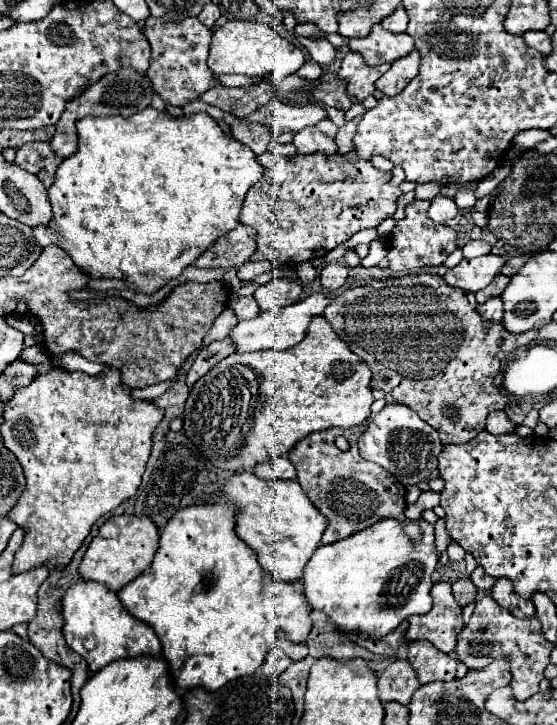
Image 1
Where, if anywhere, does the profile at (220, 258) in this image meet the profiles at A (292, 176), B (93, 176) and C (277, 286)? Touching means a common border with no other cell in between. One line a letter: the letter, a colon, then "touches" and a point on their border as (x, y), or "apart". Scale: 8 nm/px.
A: touches (255, 238)
B: touches (216, 240)
C: apart

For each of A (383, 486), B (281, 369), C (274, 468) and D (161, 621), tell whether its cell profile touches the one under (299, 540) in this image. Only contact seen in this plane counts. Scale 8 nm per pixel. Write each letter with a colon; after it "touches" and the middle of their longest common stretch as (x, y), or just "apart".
A: touches (314, 506)
B: touches (243, 470)
C: touches (271, 479)
D: touches (235, 526)

